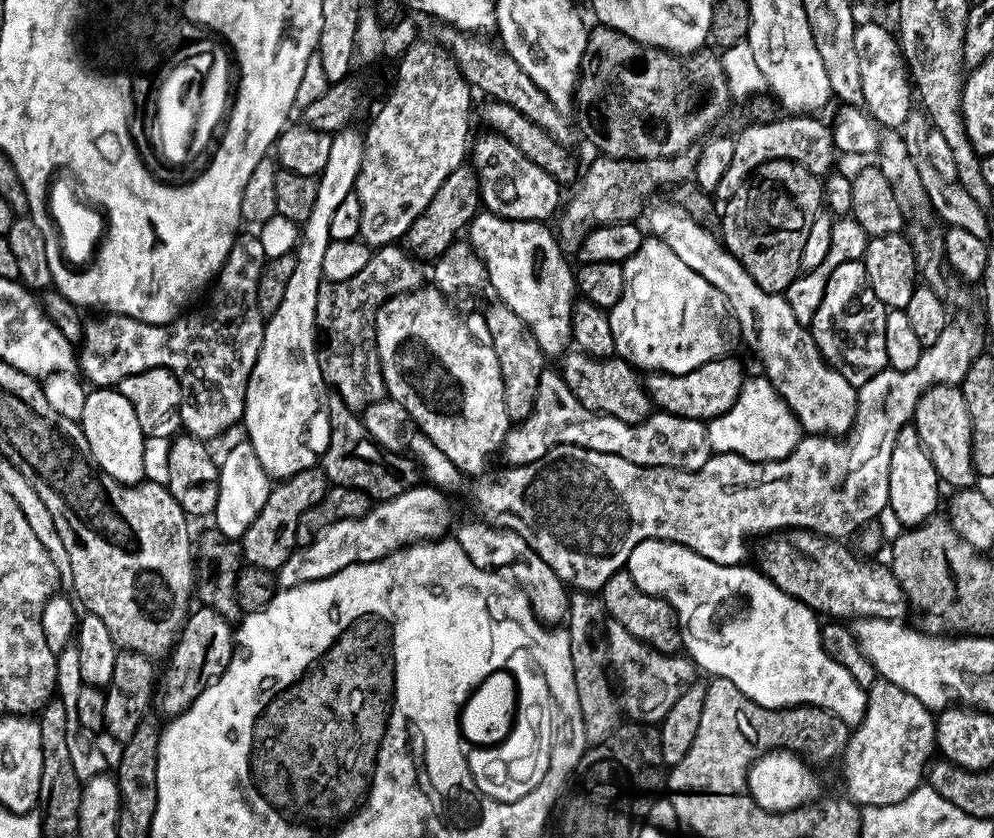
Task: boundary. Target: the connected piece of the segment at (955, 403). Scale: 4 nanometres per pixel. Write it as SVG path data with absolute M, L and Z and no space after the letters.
M936 384L918 398L914 427L918 430L924 448L934 462L936 473L945 485L972 486L978 477L972 461L972 427L970 410L966 410L966 398L955 384Z

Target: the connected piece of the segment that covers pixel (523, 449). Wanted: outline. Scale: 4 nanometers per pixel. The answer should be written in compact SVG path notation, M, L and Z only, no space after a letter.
M546 370L538 378L538 394L532 413L525 420L513 423L509 427L502 449L502 457L504 456L505 460L503 463L508 466L529 464L542 458L560 444L577 444L583 448L596 450L598 453L614 454L616 457L625 458L628 462L634 462L635 465L645 465L648 468L678 468L685 472L696 472L712 455L707 425L703 421L654 412L638 425L622 422L613 416L587 410L586 406L582 406L582 402L578 402L578 398L574 398L570 386L566 386L564 377L559 371Z

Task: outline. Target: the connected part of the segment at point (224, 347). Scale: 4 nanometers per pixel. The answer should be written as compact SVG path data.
M237 235L214 281L217 286L230 292L210 292L208 301L197 312L181 314L170 324L147 324L115 314L101 315L101 320L89 319L84 325L84 337L78 345L78 368L83 379L92 386L111 388L128 375L142 374L154 367L168 368L181 384L181 425L187 435L212 442L215 436L230 431L235 424L237 427L244 418L246 386L250 382L254 362L258 362L258 354L262 350L266 323L258 308L258 278L264 269L266 257L259 235L244 235Z

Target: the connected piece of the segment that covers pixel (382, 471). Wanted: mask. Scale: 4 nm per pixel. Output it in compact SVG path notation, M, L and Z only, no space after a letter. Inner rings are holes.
M335 394L329 395L326 400L326 412L328 408L328 449L319 457L319 467L323 468L329 485L346 486L354 490L362 490L372 497L373 501L379 502L398 498L408 488L415 488L421 483L422 472L415 459L398 452L386 452L375 440L369 436L363 419L351 408L342 402L342 398Z

